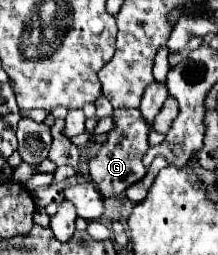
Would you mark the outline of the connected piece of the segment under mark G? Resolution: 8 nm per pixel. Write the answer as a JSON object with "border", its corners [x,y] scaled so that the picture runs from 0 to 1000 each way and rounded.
{"border":[[[528,427],[518,459],[528,459],[528,498],[500,514],[491,561],[399,639],[408,686],[427,694],[445,741],[472,773],[555,773],[583,749],[583,733],[647,710],[656,686],[674,678],[647,624],[656,624],[665,592],[683,584],[683,561],[674,561],[683,498],[665,482],[665,467],[647,459],[638,427]]]}

